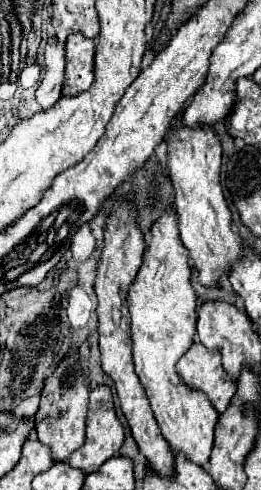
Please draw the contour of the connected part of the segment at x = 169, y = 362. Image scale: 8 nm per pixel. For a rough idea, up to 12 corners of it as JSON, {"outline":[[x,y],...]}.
{"outline":[[175,211],[129,289],[135,373],[171,451],[203,467],[219,413],[175,371],[197,297]]}

